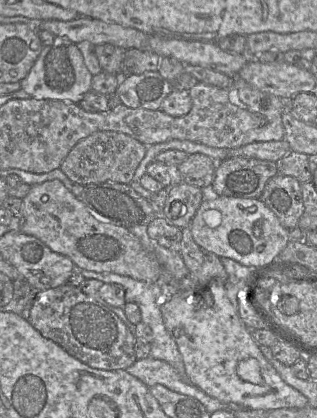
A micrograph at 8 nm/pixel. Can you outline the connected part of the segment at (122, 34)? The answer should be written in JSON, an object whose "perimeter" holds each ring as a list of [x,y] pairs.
{"perimeter":[[[78,17],[71,21],[44,21],[40,30],[67,38],[72,43],[88,41],[93,45],[112,44],[124,50],[147,48],[149,43],[149,35],[136,28],[88,17]]]}

